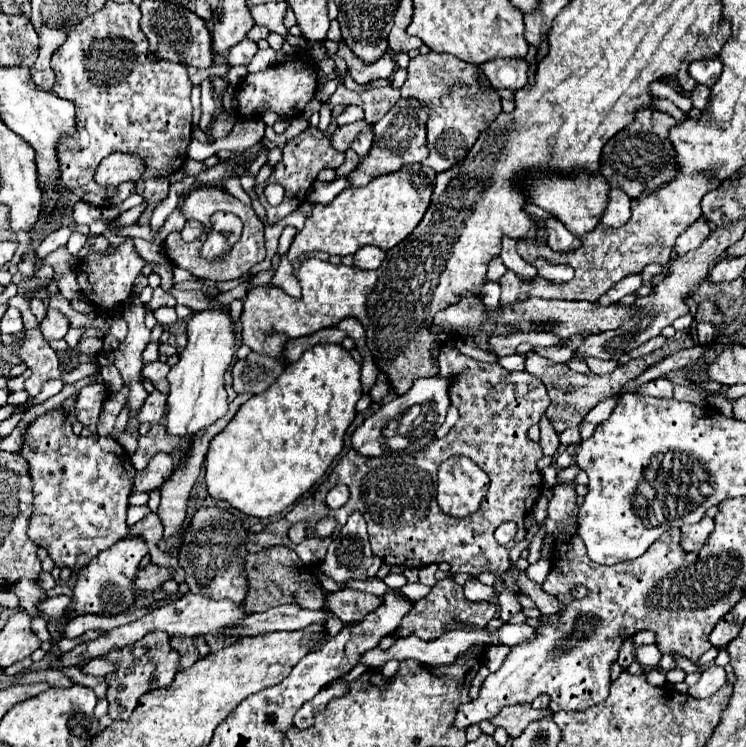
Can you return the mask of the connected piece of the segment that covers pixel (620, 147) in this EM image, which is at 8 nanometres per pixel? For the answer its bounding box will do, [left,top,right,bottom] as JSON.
[600,108,676,198]

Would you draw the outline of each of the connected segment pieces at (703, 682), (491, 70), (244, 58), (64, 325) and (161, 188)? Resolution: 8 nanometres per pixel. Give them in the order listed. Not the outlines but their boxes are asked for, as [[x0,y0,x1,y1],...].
[[688,664,726,700],[478,58,528,90],[228,40,258,66],[40,310,68,340],[138,178,168,204]]

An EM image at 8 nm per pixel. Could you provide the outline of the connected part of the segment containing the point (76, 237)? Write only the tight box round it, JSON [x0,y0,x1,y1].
[66,232,86,254]

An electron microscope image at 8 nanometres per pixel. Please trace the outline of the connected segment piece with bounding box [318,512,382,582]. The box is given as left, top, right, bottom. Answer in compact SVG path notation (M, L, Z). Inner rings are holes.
M352 512L340 534L328 546L328 554L318 566L336 582L346 582L348 578L372 578L376 576L382 560L370 550L368 534L364 528L364 518L360 512Z

